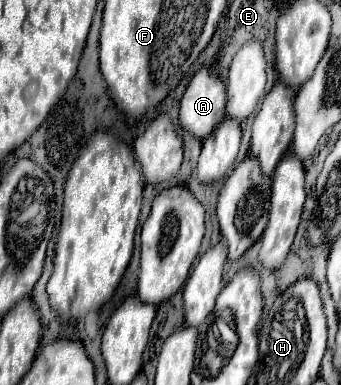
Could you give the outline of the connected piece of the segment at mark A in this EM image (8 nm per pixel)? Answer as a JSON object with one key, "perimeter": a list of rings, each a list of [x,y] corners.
{"perimeter":[[[206,66],[190,80],[180,100],[180,126],[202,140],[224,118],[226,86]]]}

